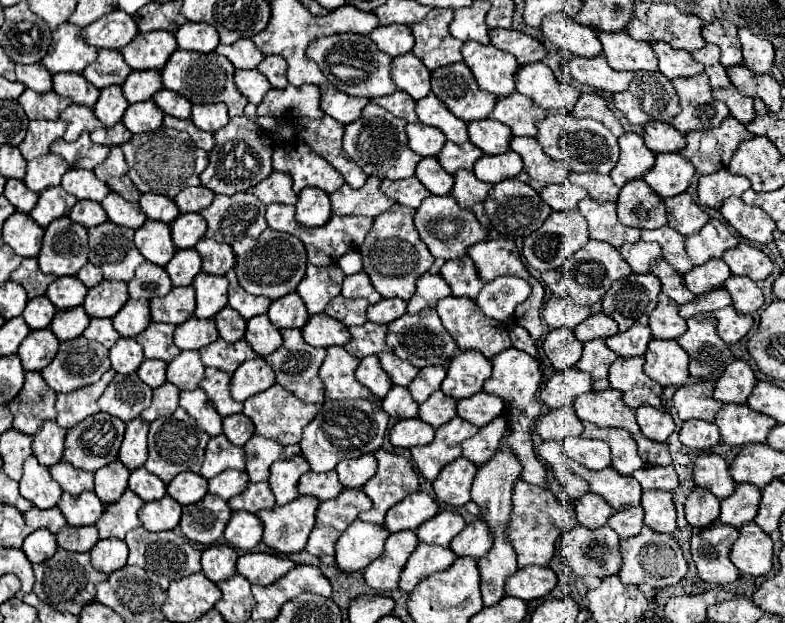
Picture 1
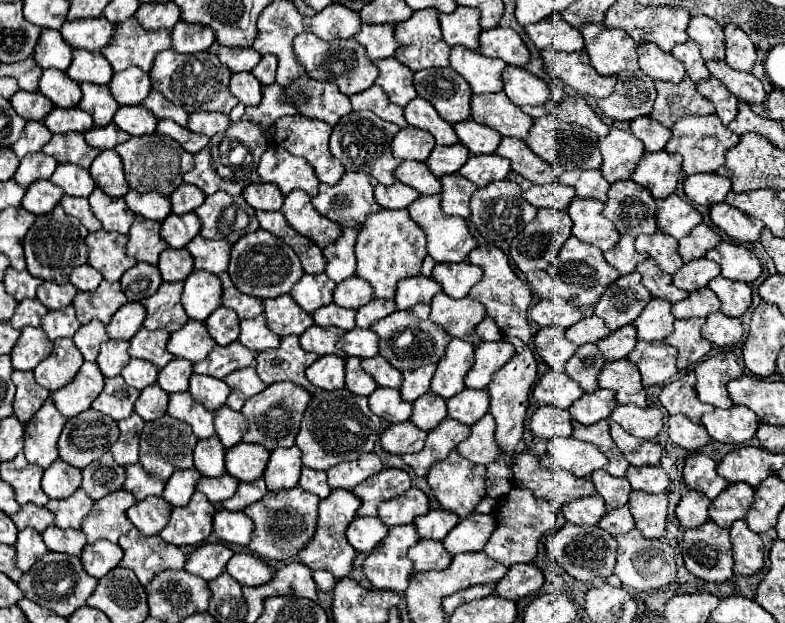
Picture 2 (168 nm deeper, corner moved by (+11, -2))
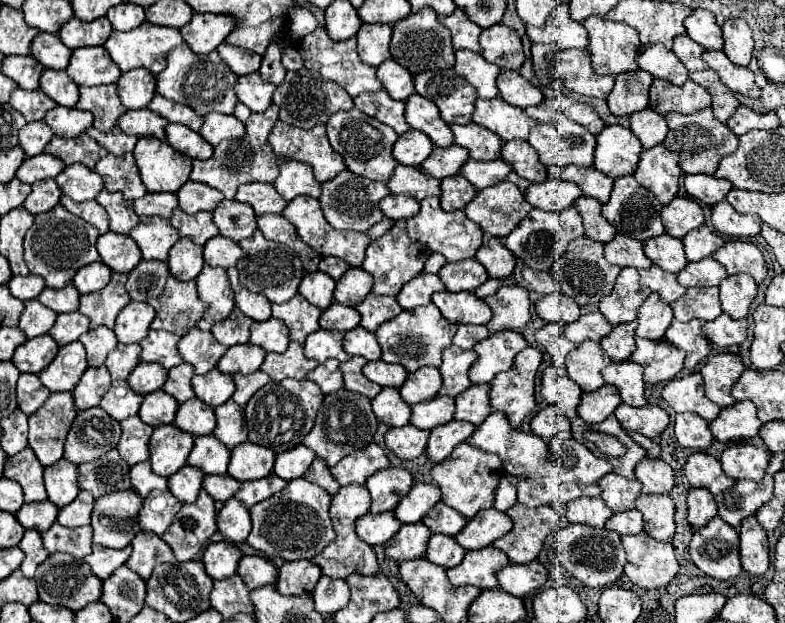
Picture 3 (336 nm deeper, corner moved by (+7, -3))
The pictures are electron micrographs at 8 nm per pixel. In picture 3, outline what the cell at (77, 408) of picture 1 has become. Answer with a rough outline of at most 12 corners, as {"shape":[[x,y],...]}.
{"shape":[[89,367],[73,389],[79,411],[99,405],[111,387],[107,367]]}

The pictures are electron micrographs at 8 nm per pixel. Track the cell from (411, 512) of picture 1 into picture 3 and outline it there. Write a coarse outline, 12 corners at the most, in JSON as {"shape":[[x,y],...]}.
{"shape":[[415,483],[393,509],[401,523],[419,523],[439,501],[439,489]]}

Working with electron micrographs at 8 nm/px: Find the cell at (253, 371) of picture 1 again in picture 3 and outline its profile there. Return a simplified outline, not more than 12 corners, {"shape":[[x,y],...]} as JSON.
{"shape":[[263,371],[251,375],[235,373],[233,381],[237,391],[233,401],[245,407],[271,379]]}

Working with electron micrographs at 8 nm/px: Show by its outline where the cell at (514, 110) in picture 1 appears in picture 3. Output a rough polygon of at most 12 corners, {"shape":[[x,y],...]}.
{"shape":[[501,97],[477,99],[473,123],[503,141],[527,139],[537,121]]}

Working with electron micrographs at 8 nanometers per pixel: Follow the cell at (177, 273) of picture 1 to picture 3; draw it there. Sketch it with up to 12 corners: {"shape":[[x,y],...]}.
{"shape":[[179,239],[167,265],[175,279],[191,281],[203,269],[203,247]]}

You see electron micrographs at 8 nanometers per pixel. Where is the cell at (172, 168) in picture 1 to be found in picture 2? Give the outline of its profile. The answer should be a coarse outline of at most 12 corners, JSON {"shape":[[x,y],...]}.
{"shape":[[167,136],[129,138],[115,152],[137,192],[171,192],[193,156]]}

